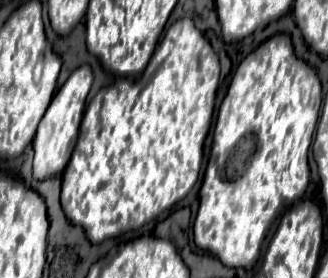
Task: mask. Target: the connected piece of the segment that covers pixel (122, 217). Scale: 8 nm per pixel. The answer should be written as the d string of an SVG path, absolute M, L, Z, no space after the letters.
M179 18L167 28L147 68L133 84L125 88L101 88L93 96L83 114L79 140L63 170L61 184L61 206L65 216L73 224L83 226L93 244L141 228L159 212L169 210L193 188L201 170L203 142L211 126L217 86L217 54L203 32L193 26L191 18Z

